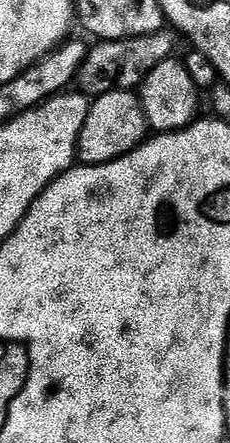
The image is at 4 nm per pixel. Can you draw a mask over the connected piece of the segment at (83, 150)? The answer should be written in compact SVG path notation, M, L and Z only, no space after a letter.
M114 89L93 98L88 119L84 119L84 127L78 136L76 157L84 165L103 165L131 153L147 137L146 112L142 109L141 96L129 89Z

